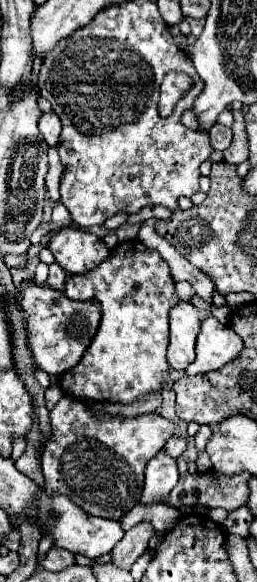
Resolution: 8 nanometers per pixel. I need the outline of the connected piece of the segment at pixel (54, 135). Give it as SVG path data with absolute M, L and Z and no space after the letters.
M43 113L39 119L39 131L49 147L55 147L59 143L59 133L61 133L61 121L55 113Z

